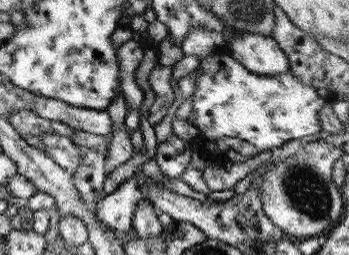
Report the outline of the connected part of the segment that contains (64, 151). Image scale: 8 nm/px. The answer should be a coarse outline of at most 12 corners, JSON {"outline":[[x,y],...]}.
{"outline":[[39,135],[45,153],[73,172],[81,163],[80,149],[66,136]]}

